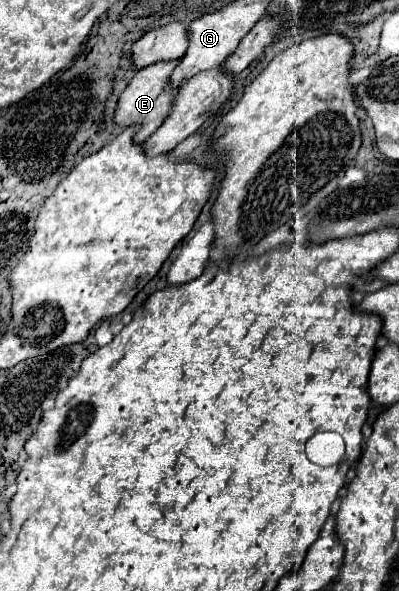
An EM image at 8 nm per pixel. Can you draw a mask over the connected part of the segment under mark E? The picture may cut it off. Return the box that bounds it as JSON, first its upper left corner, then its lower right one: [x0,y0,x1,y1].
[113,61,179,143]

